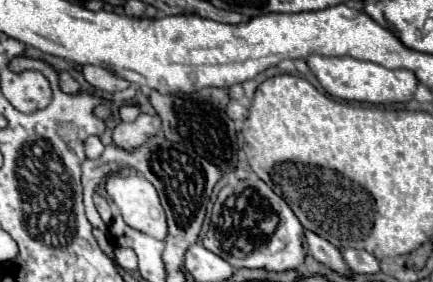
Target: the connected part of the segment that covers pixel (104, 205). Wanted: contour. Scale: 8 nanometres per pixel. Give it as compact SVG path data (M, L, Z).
M95 195L95 207L97 207L97 211L99 211L101 219L105 221L105 225L109 227L109 225L111 225L111 221L113 221L113 209L111 209L109 201L107 201L107 199L103 199L103 197L99 197L99 195Z

